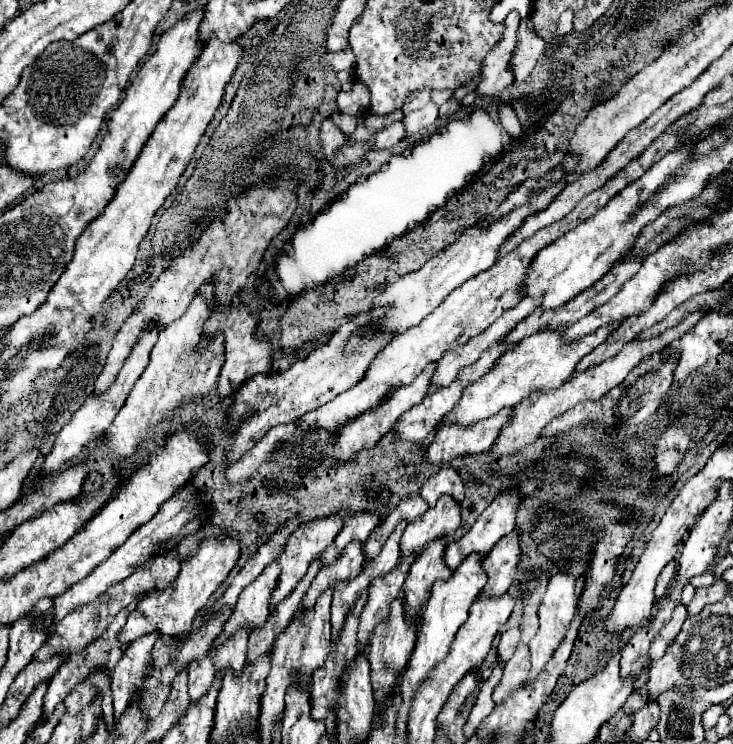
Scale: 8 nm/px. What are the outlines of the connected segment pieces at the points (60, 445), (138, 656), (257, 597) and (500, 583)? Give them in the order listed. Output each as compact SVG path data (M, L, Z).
M148 324L148 326L142 330L138 342L134 344L134 348L132 348L130 356L126 358L122 370L118 372L116 380L108 386L108 390L102 392L100 396L92 396L92 394L90 394L90 396L84 400L84 404L74 412L74 416L70 418L70 422L58 432L56 442L54 442L54 448L52 448L52 452L50 452L50 454L46 456L46 460L44 460L42 472L58 470L58 468L64 466L68 460L80 456L90 442L94 442L98 436L102 436L102 434L106 432L106 428L112 424L112 420L116 418L116 414L118 414L120 408L124 406L124 400L128 398L128 392L132 390L132 384L134 384L134 382L140 378L140 374L144 372L144 368L146 368L146 364L148 364L150 350L152 350L154 344L156 344L158 332L160 332L160 324Z
M156 632L152 636L142 636L136 644L130 644L112 672L112 692L114 692L114 718L126 710L130 698L142 692L142 682L150 666L150 650L156 642Z
M272 562L248 588L244 588L244 592L240 592L240 600L236 602L234 612L226 620L224 632L220 632L220 636L214 640L212 646L220 646L242 626L254 630L266 622L270 614L268 606L270 606L272 588L276 588L276 576L280 576L280 564Z
M512 530L512 534L500 538L496 546L484 556L482 568L488 574L488 582L480 596L502 596L514 580L516 566L520 562L520 530Z

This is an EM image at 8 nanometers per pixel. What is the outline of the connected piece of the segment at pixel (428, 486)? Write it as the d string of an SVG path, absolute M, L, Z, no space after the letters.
M442 468L440 472L436 472L434 476L430 476L424 484L422 484L422 490L420 494L424 496L424 500L434 506L436 500L442 496L442 494L450 494L454 496L458 502L464 500L464 484L462 484L462 478L460 474L454 470L454 468Z

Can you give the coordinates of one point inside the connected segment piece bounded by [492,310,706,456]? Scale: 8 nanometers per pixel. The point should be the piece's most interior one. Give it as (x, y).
(530, 416)

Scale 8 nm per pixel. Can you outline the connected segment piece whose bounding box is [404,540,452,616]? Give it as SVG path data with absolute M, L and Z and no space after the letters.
M436 540L436 544L428 544L424 552L414 560L408 570L408 580L404 584L406 592L406 608L410 616L420 616L422 604L426 604L430 596L430 588L434 580L450 578L450 568L444 564L444 548L448 540Z

